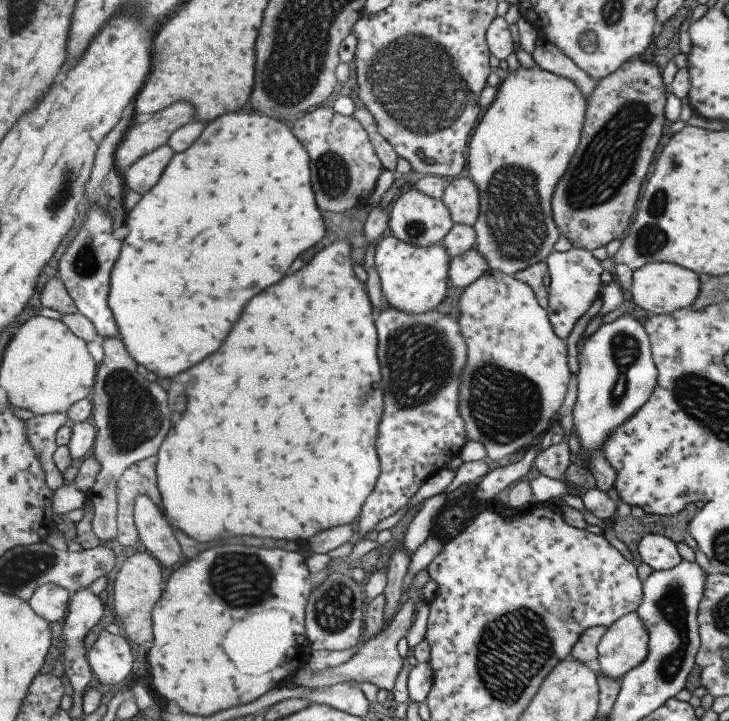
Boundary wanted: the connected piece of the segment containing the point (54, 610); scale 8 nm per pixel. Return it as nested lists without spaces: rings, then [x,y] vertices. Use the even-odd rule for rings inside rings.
[[[44,584],[35,591],[29,602],[49,622],[59,622],[66,618],[67,608],[70,608],[69,591],[58,584]]]

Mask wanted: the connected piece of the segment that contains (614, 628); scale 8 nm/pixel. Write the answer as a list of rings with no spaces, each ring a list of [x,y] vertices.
[[[636,611],[608,627],[600,642],[600,673],[621,679],[649,654],[649,631]]]

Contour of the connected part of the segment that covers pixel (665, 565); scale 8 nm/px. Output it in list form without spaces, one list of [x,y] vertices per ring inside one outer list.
[[[647,535],[638,546],[641,561],[655,571],[666,571],[683,562],[676,541],[665,535]]]

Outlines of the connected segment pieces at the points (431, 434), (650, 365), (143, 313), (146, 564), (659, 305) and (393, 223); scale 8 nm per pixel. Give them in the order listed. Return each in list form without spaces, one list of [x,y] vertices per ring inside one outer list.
[[[384,302],[381,310],[377,312],[376,325],[381,336],[381,366],[385,386],[385,412],[376,440],[382,471],[375,490],[365,501],[354,525],[358,541],[367,539],[367,534],[381,521],[389,519],[405,508],[409,504],[409,498],[413,498],[419,492],[421,484],[435,472],[449,466],[470,440],[459,406],[461,374],[467,364],[467,344],[461,334],[459,320],[434,309],[421,314],[408,313]]]
[[[627,313],[610,323],[601,324],[584,342],[578,360],[580,370],[577,374],[578,394],[573,411],[573,424],[588,462],[592,450],[602,449],[609,435],[614,434],[617,427],[626,423],[626,420],[648,402],[657,386],[660,372],[652,355],[652,341],[646,326]]]
[[[237,112],[220,116],[219,119],[210,121],[203,130],[199,140],[185,150],[176,154],[160,183],[152,191],[143,195],[143,198],[128,213],[126,225],[129,234],[124,241],[123,250],[116,266],[112,272],[112,284],[110,287],[109,306],[114,312],[118,327],[120,328],[120,338],[124,340],[128,351],[132,357],[143,365],[148,371],[154,372],[161,378],[173,378],[179,376],[181,372],[193,368],[195,364],[203,362],[207,356],[215,354],[233,326],[239,322],[245,306],[261,294],[265,288],[277,284],[283,280],[291,268],[291,264],[309,248],[319,244],[327,232],[327,226],[323,222],[324,213],[320,205],[315,200],[312,182],[312,159],[310,152],[306,148],[296,133],[291,132],[291,127],[282,120],[272,116],[261,114],[261,112],[247,112],[247,114],[237,114]]]
[[[130,552],[130,556],[120,568],[114,583],[114,614],[121,620],[125,634],[135,644],[151,642],[154,624],[151,614],[165,592],[165,574],[157,558],[149,552]]]
[[[667,261],[651,262],[633,274],[634,285],[631,293],[637,306],[651,315],[664,315],[691,307],[695,299],[700,295],[700,275],[681,265]]]
[[[415,186],[404,192],[393,203],[390,212],[390,234],[409,244],[421,247],[443,243],[453,225],[452,212],[444,203],[444,200],[429,196]]]

